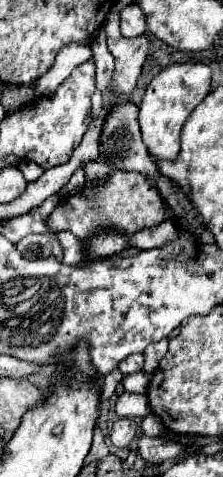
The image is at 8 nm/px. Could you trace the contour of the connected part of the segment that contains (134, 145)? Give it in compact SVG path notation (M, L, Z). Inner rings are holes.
M126 100L124 104L116 104L116 106L112 108L112 112L110 112L110 116L108 116L106 124L104 124L100 150L102 150L104 162L106 162L112 170L116 170L116 168L118 168L118 170L134 170L134 172L142 172L142 174L148 176L148 178L154 178L157 188L160 188L161 195L163 198L166 198L166 202L170 202L170 208L172 208L176 214L180 214L180 212L184 212L184 210L190 210L190 204L188 204L186 196L184 196L182 192L178 192L178 190L172 190L170 179L161 176L158 172L158 168L156 168L156 162L150 158L150 154L148 154L148 150L146 150L146 146L144 146L144 142L142 142L142 138L140 138L138 106L132 104L130 100Z

